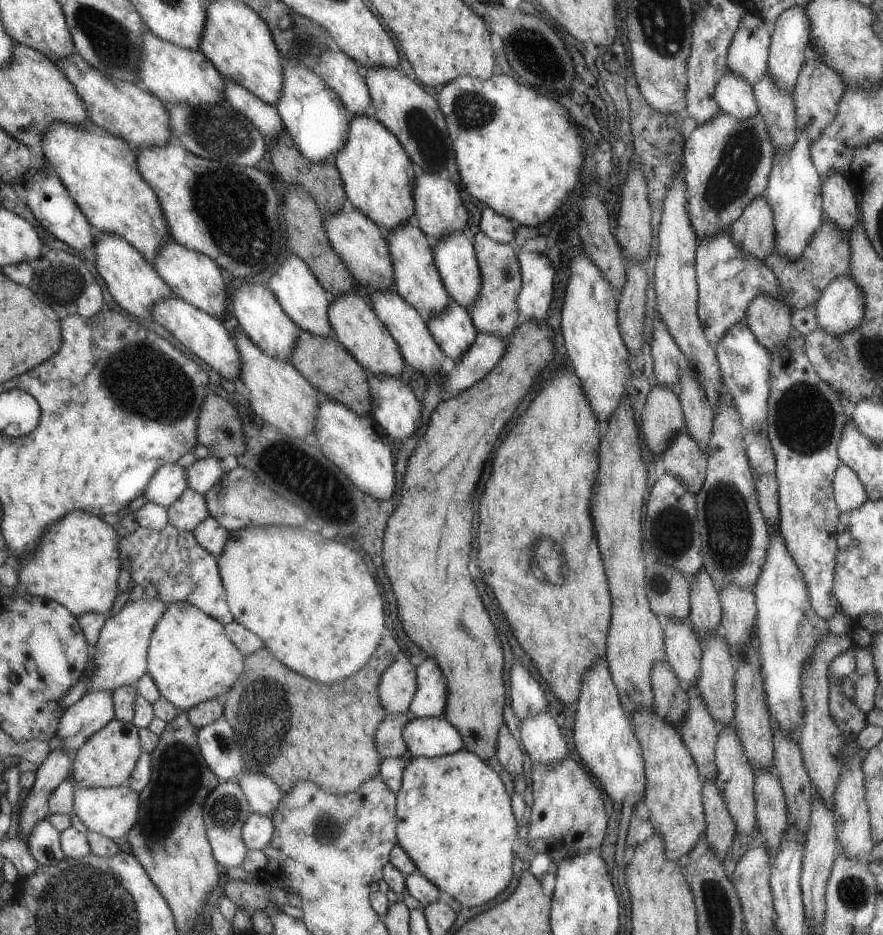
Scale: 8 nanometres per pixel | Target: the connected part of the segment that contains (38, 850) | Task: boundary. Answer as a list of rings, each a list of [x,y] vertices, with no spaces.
[[[49,819],[37,825],[28,843],[31,854],[41,865],[57,865],[65,860],[66,852],[62,845],[61,833]]]

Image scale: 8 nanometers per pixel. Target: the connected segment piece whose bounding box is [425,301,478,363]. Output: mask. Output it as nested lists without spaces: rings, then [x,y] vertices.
[[[454,301],[438,315],[426,318],[425,322],[444,355],[454,363],[464,356],[478,333],[468,311]]]

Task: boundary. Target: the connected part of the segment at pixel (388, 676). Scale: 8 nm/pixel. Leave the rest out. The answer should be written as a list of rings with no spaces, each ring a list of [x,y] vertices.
[[[401,650],[380,677],[378,694],[387,713],[407,713],[416,692],[416,667],[409,664],[408,654]]]

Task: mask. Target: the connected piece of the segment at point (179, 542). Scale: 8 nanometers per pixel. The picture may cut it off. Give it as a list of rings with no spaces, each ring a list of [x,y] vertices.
[[[165,524],[158,529],[137,527],[128,536],[120,538],[120,553],[122,564],[128,564],[129,584],[132,587],[137,584],[144,589],[148,584],[153,584],[156,588],[157,598],[162,603],[188,602],[225,626],[234,620],[225,600],[225,589],[220,578],[219,562],[215,562],[213,555],[196,541],[193,532],[180,531],[169,524]]]

